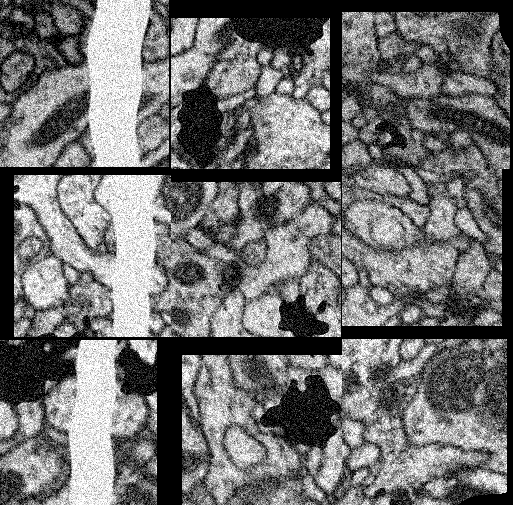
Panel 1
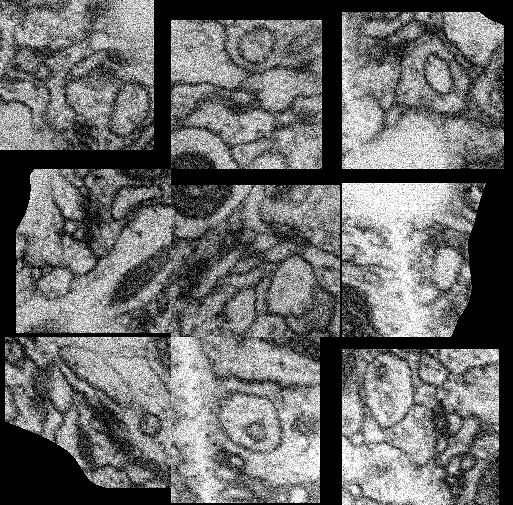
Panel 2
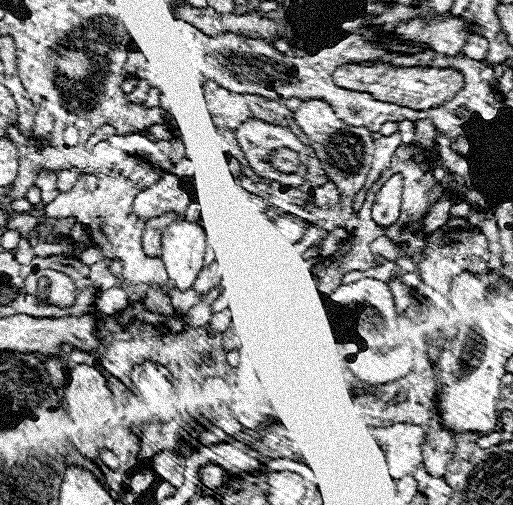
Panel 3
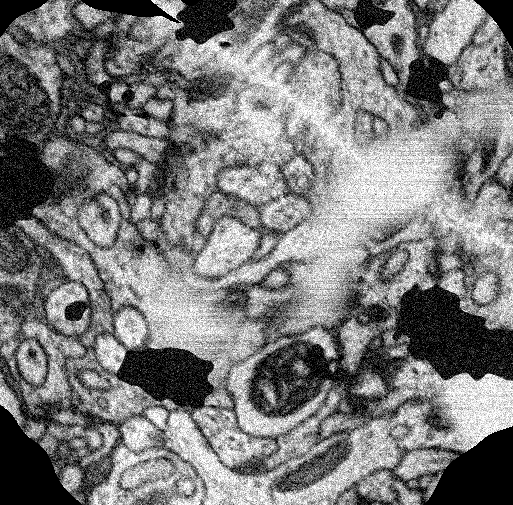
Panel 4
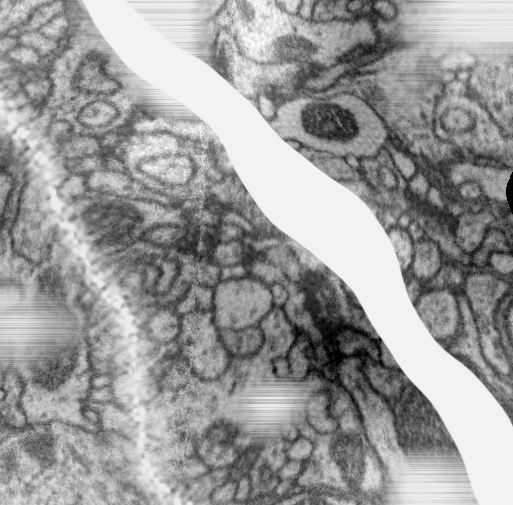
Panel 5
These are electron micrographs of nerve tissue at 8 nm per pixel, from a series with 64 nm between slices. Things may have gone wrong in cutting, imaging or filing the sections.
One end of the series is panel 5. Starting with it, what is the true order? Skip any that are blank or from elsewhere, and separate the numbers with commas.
5, 3, 2, 4, 1

